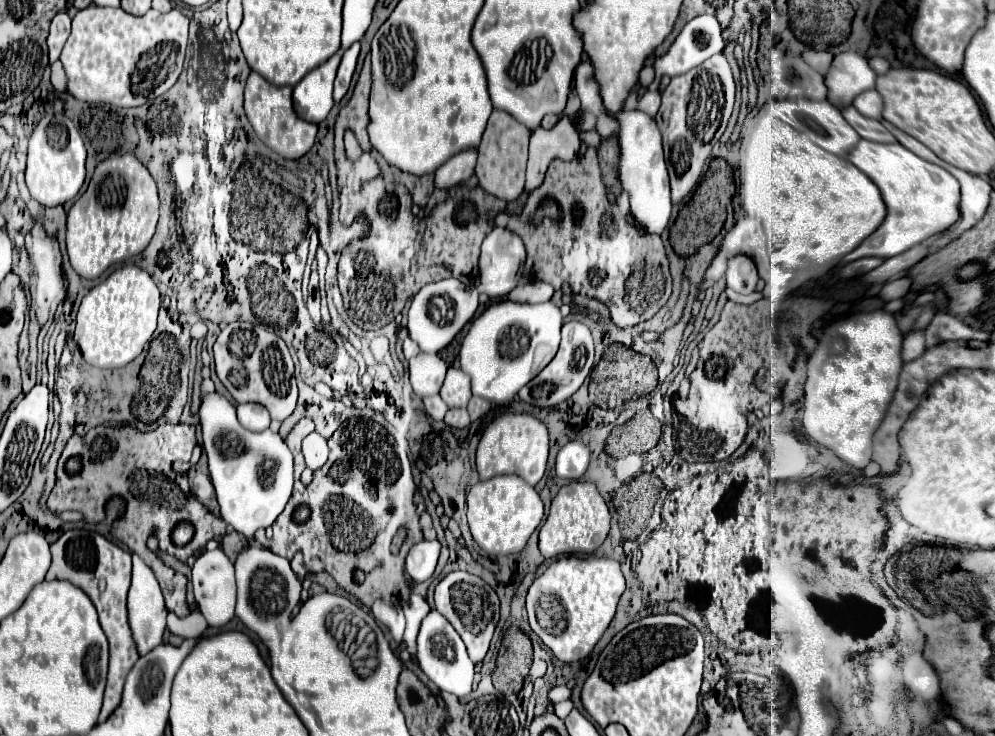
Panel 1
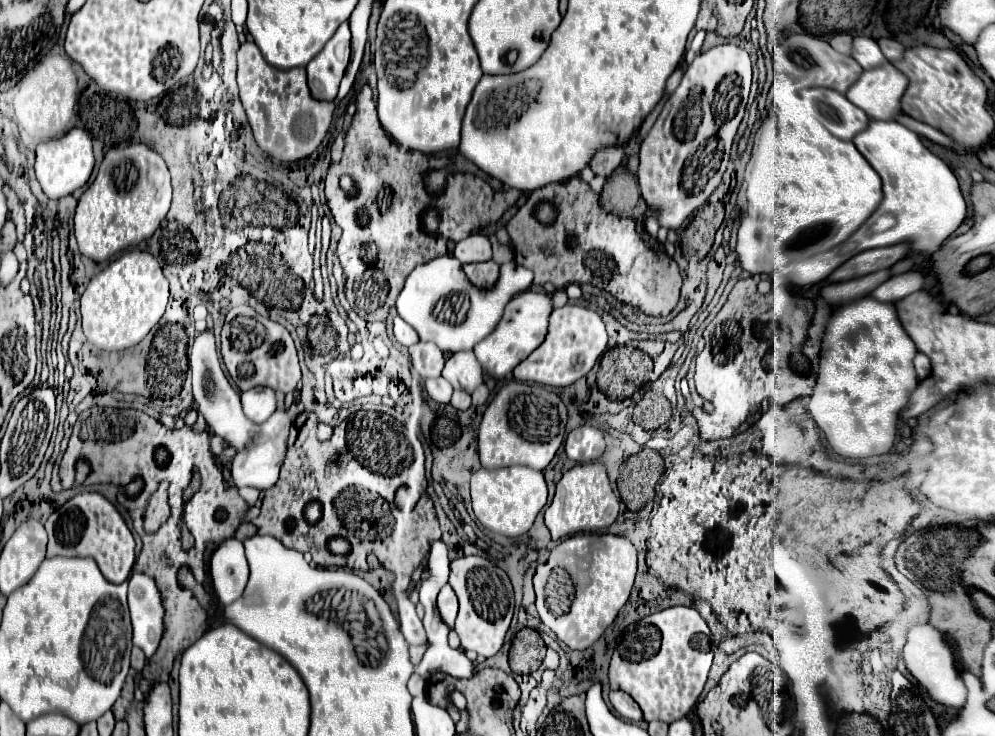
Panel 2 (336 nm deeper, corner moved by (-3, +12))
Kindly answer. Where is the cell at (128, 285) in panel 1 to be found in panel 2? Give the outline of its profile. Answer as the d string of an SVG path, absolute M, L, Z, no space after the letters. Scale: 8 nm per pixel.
M141 250L123 252L105 270L91 278L81 296L83 332L99 350L125 350L139 344L161 320L169 298L169 282L159 262Z

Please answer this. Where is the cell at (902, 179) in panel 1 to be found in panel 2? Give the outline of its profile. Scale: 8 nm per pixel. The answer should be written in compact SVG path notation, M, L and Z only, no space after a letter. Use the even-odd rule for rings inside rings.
M871 120L869 126L861 134L857 134L857 138L853 138L853 144L867 158L873 170L881 176L885 198L873 212L873 216L845 240L851 242L849 258L863 250L893 246L901 242L911 242L913 248L925 250L929 254L935 252L941 246L941 242L957 230L967 212L965 200L959 190L959 182L951 168L941 158L931 154L921 144L915 132L897 122ZM883 214L891 214L897 220L897 224L885 232L873 232L873 222Z

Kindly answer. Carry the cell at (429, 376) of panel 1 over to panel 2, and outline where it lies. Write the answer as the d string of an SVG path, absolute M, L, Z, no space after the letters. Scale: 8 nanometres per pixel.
M419 342L409 348L411 364L421 374L421 378L439 378L445 358L443 352L433 342Z

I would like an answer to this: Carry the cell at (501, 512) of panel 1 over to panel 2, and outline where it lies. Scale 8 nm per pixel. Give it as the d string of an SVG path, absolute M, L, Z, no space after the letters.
M509 466L495 470L481 468L471 476L471 500L473 512L485 528L509 538L517 538L529 532L535 522L535 516L545 506L547 484L543 472L537 472L527 466Z

